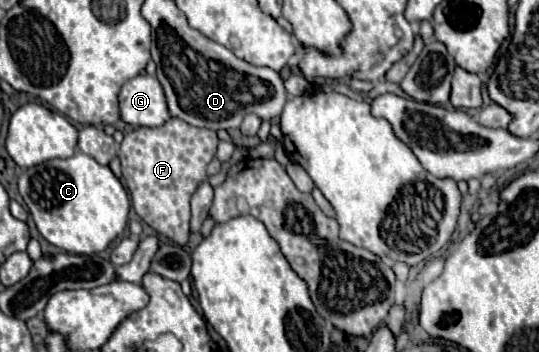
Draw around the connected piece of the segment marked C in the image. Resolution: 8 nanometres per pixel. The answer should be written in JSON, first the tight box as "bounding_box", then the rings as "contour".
{"bounding_box":[18,152,130,254],"contour":[[[82,152],[24,170],[18,178],[18,190],[40,234],[70,254],[96,254],[106,250],[128,222],[130,200],[122,182],[108,166],[98,164]]]}

